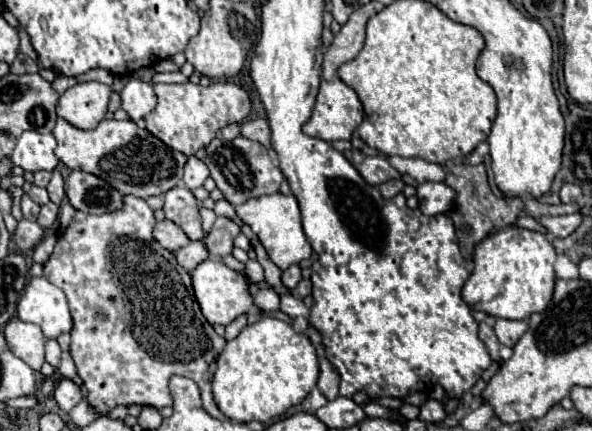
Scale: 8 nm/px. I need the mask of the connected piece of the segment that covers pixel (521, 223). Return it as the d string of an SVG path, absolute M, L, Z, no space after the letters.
M520 215L518 219L516 219L516 223L514 223L516 227L522 227L522 229L530 229L530 231L540 231L540 233L546 233L546 229L536 221L536 219L532 219L532 217L528 217L528 215Z

